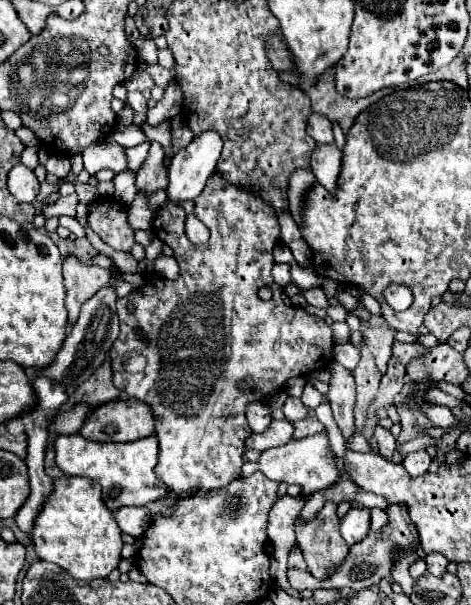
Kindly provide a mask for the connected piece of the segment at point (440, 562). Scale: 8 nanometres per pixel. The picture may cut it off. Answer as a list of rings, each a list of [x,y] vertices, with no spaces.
[[[433,552],[433,554],[427,554],[425,558],[425,564],[427,564],[427,570],[433,574],[433,576],[441,576],[445,572],[445,566],[447,566],[447,558],[439,552]]]

